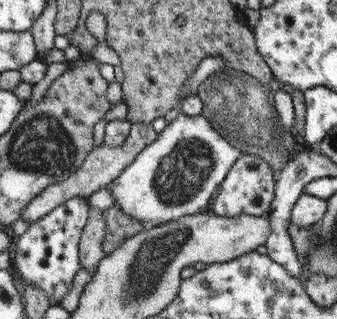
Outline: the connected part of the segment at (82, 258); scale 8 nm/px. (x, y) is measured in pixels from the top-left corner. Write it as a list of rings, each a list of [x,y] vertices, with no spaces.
[[[89,208],[87,224],[85,224],[85,228],[81,232],[81,240],[79,240],[79,264],[81,264],[81,268],[95,270],[99,266],[99,262],[107,256],[103,252],[105,234],[107,234],[105,212],[97,210],[97,208]]]

